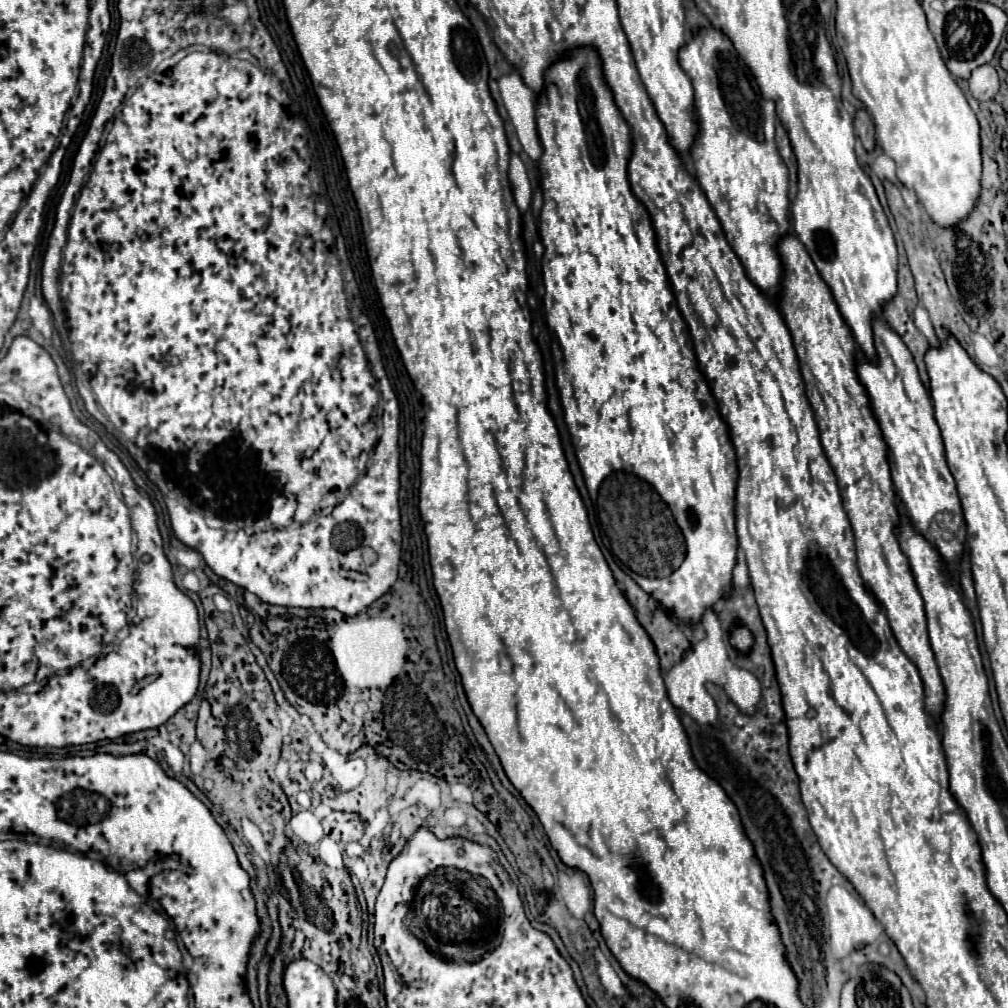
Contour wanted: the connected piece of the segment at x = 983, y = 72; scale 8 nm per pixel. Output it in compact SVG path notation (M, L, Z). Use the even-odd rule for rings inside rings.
M979 66L973 70L971 78L969 78L969 90L973 94L975 100L991 100L995 98L997 90L999 90L999 76L997 70L993 66Z

